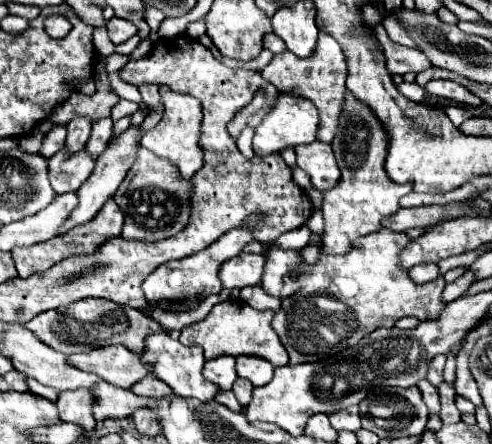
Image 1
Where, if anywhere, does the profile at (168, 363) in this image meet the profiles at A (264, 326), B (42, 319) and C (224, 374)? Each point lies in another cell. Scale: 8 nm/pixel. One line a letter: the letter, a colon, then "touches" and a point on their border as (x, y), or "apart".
A: touches (194, 345)
B: touches (146, 339)
C: touches (206, 377)

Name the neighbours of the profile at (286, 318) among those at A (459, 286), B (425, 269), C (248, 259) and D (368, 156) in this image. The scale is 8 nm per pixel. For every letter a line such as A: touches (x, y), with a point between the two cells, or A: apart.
A: touches (441, 294)
B: touches (420, 283)
C: touches (263, 270)
D: touches (350, 247)

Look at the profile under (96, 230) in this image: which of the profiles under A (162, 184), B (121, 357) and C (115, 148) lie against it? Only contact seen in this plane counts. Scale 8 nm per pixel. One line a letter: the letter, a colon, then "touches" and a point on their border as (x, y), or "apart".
A: touches (122, 214)
B: apart
C: touches (86, 222)

